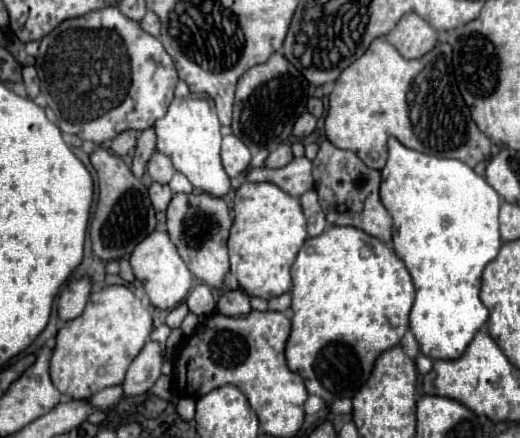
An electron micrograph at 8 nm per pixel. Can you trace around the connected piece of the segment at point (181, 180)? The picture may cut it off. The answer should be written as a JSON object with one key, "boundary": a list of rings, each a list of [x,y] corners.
{"boundary":[[[180,172],[174,174],[174,178],[168,182],[168,186],[174,190],[174,192],[192,192],[192,184],[188,182],[188,178]]]}

